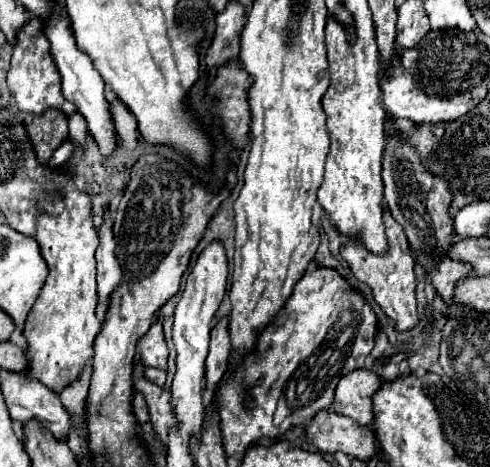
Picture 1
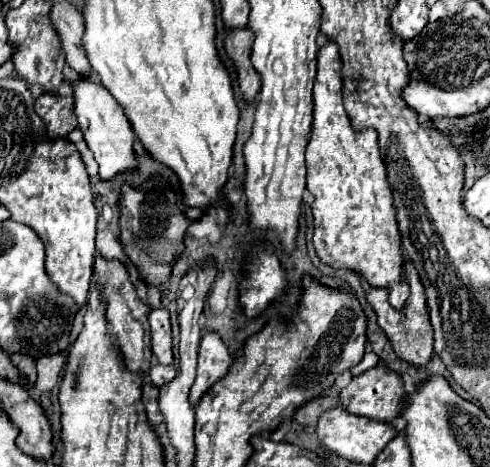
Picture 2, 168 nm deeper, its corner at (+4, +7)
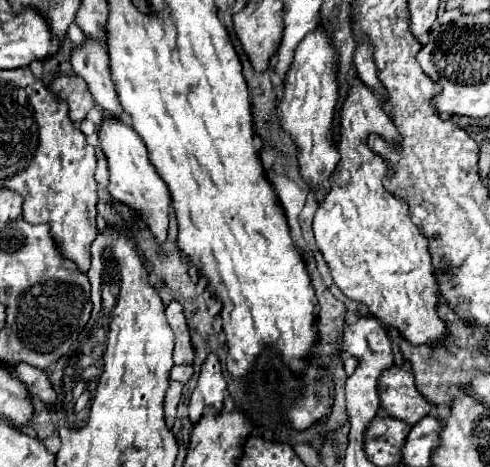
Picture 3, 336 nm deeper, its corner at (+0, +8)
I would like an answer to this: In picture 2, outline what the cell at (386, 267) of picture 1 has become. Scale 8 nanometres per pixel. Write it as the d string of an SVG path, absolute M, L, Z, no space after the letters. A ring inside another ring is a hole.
M406 263L406 273L404 277L408 279L410 283L410 297L408 297L408 303L406 303L406 309L404 311L396 311L396 309L390 309L390 303L388 303L388 291L386 289L372 289L372 287L366 287L366 295L368 295L368 303L374 307L376 315L378 315L378 325L382 327L382 331L386 333L394 353L414 365L414 367L426 367L428 361L432 359L434 355L434 349L432 349L432 325L430 325L430 317L428 317L428 305L426 305L426 295L424 295L424 285L420 283L420 277L414 269L412 263Z

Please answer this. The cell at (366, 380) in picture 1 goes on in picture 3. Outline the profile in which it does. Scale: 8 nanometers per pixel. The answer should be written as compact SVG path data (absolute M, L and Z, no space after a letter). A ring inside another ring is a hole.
M390 366L378 376L380 408L392 418L414 426L430 412L430 402L416 390L410 370Z

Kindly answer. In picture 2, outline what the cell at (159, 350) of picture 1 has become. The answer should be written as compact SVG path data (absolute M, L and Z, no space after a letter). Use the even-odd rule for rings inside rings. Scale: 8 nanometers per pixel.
M154 309L148 319L152 325L152 353L154 353L154 357L162 365L172 365L174 353L172 353L170 313L166 309Z

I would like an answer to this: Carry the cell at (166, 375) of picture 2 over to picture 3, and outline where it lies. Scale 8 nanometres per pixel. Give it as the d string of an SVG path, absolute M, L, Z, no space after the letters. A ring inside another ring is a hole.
M174 366L172 370L170 370L170 380L178 380L178 382L186 382L190 376L192 376L192 366Z

